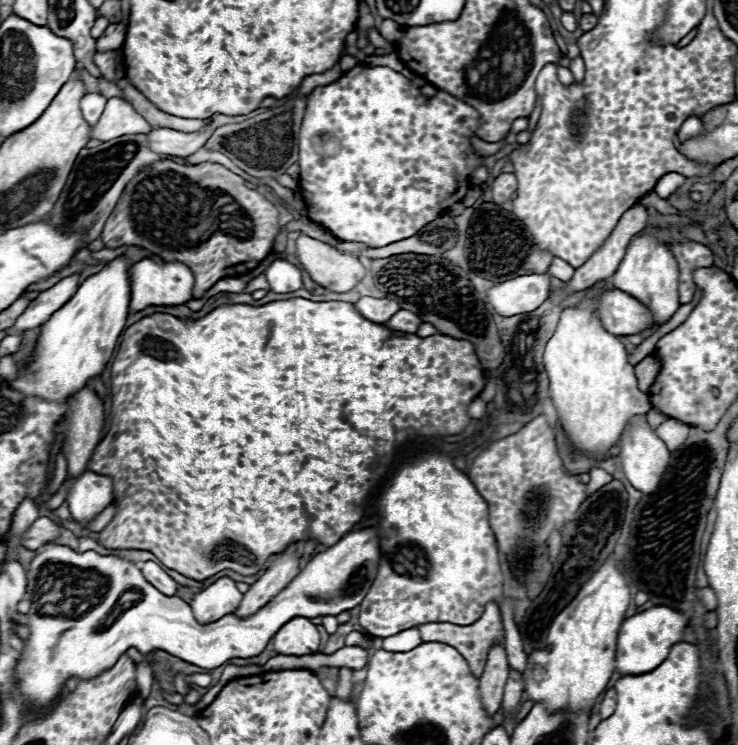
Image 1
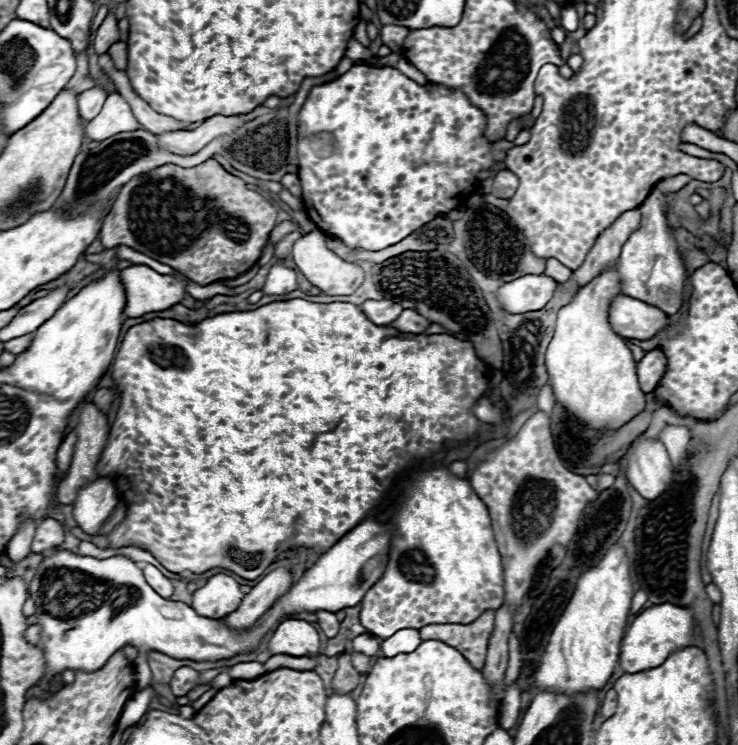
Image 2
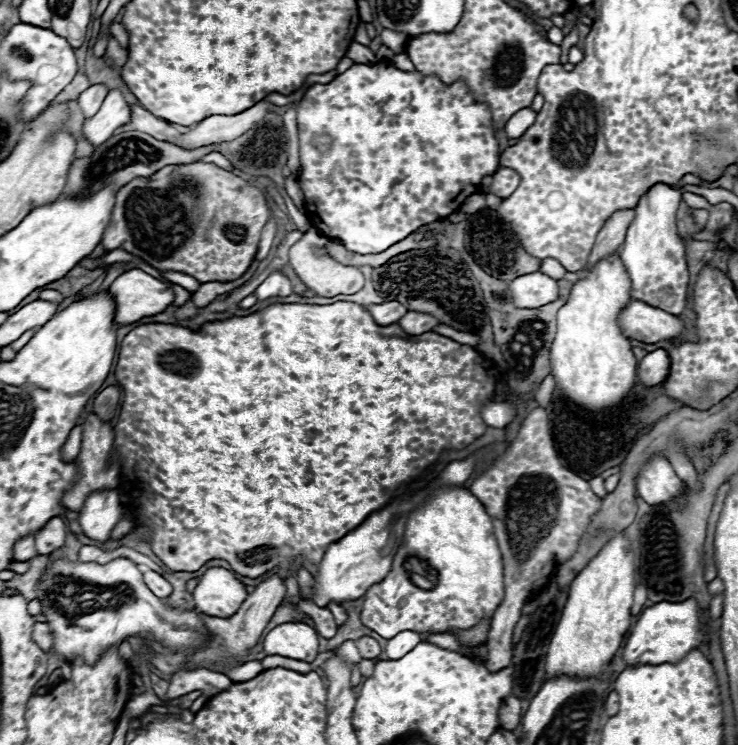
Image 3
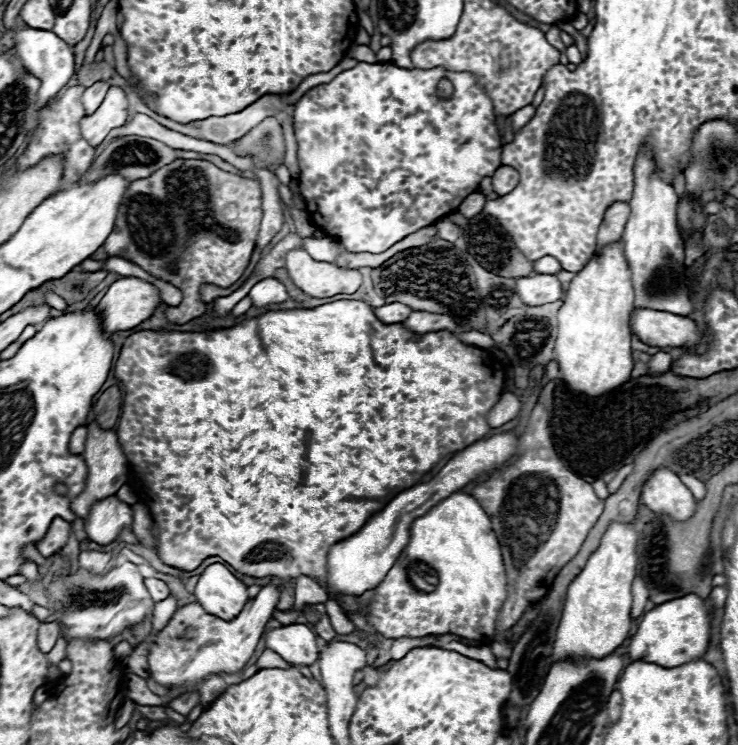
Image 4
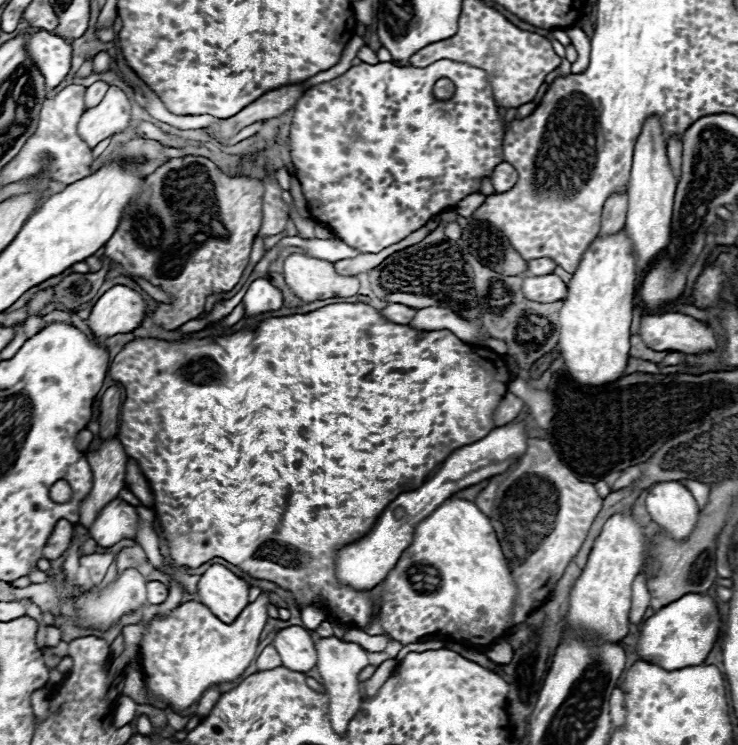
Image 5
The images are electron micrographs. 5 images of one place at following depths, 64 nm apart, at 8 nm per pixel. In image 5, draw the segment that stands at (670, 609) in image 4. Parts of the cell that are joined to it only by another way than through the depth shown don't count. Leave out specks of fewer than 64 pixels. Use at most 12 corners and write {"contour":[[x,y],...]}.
{"contour":[[686,594],[650,616],[636,652],[664,670],[702,664],[716,602]]}

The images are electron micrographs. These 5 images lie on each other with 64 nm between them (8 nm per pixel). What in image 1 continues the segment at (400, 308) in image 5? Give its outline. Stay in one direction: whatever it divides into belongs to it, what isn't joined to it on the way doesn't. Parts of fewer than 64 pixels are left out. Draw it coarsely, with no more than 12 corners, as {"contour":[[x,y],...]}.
{"contour":[[360,298],[354,306],[366,320],[386,324],[400,310],[388,298]]}

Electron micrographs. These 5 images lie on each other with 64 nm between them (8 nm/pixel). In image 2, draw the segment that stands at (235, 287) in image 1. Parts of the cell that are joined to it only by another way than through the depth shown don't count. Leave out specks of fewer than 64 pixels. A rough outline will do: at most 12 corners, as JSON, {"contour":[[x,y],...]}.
{"contour":[[188,279],[186,291],[196,300],[218,294],[235,295],[236,288],[217,281],[202,287]]}

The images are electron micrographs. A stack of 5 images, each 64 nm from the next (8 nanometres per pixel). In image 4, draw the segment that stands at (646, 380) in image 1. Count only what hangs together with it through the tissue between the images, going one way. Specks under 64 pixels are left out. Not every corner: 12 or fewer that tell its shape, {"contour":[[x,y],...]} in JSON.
{"contour":[[658,352],[650,358],[650,376],[664,374],[674,362],[672,354]]}

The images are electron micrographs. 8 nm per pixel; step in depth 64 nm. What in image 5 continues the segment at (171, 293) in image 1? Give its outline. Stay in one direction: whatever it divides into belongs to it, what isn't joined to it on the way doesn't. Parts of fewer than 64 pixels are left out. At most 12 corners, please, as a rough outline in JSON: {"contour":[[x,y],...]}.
{"contour":[[114,286],[86,324],[96,338],[132,332],[146,316],[144,296]]}

